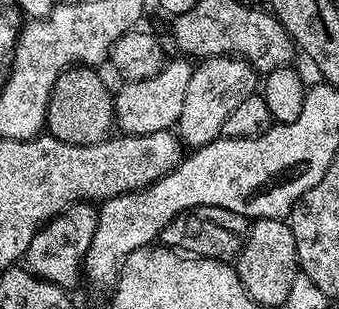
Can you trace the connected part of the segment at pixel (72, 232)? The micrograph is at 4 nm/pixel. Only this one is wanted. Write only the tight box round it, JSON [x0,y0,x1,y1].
[22,202,98,289]

